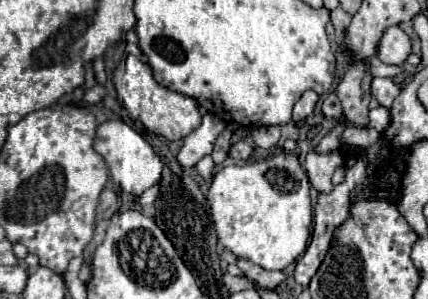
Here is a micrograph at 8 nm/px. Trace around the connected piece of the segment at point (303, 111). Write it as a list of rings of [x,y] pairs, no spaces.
[[[307,90],[293,106],[293,122],[297,124],[297,122],[305,120],[309,114],[313,114],[317,100],[319,100],[319,94],[313,92],[313,90]]]

